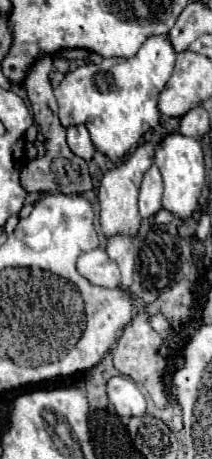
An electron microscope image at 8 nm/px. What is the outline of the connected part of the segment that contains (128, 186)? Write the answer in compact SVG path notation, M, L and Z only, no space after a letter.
M166 119L166 123L162 123L160 131L154 131L150 141L144 143L142 147L138 147L132 155L128 155L120 165L116 165L114 169L110 169L108 173L104 173L100 187L98 187L98 201L100 201L100 227L104 231L106 237L114 235L114 233L128 233L128 235L136 235L138 227L140 227L140 215L138 215L138 187L142 181L144 171L152 165L154 161L154 149L158 147L162 135L178 131L178 119Z

